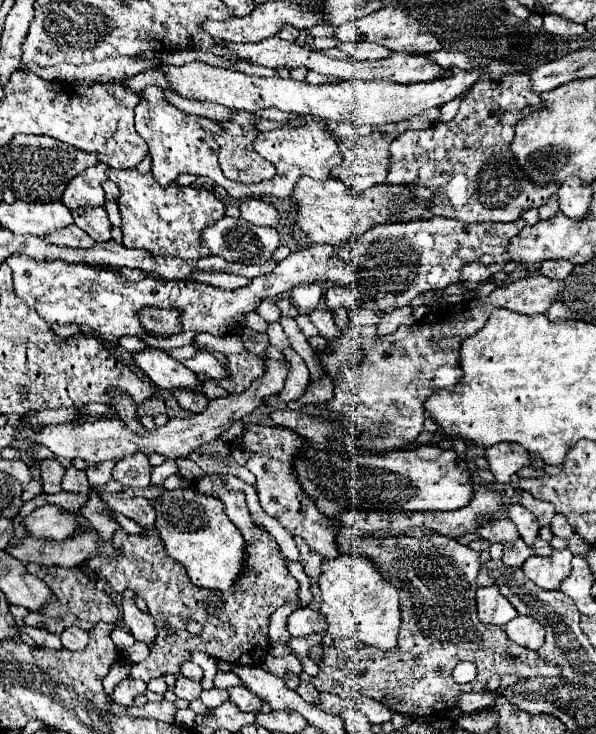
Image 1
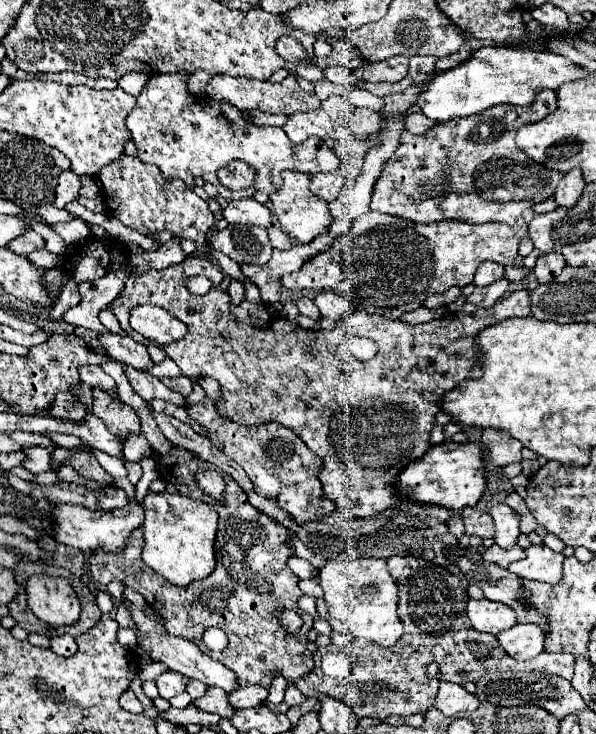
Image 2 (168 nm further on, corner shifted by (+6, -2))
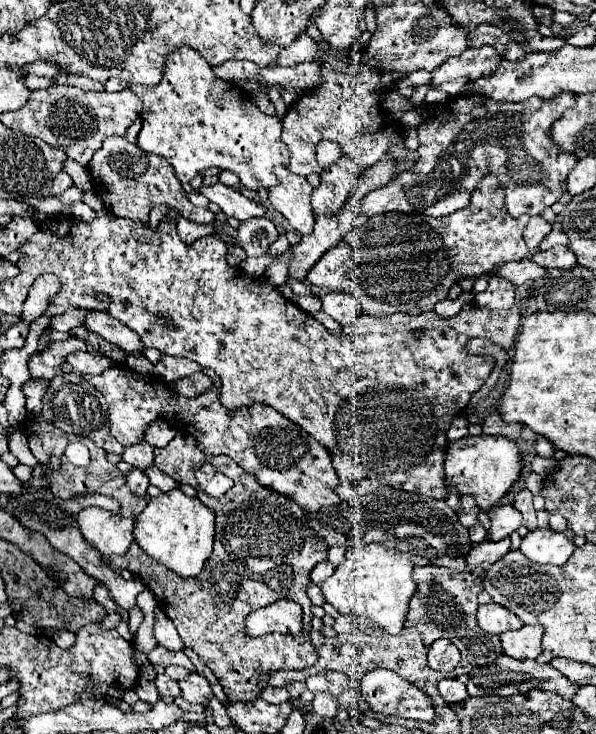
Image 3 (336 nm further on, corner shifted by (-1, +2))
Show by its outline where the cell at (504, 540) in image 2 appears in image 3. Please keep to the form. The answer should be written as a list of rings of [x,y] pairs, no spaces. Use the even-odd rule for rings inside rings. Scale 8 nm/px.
[[[512,505],[494,507],[488,511],[488,515],[492,521],[492,531],[490,531],[492,541],[500,541],[500,539],[508,537],[522,525],[522,513],[518,509],[514,509]]]

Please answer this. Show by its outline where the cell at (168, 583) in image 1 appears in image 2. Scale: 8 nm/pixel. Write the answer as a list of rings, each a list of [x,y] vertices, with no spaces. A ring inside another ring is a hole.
[[[175,447],[171,453],[155,451],[153,457],[159,465],[161,477],[165,479],[167,471],[179,493],[193,499],[201,499],[219,513],[219,529],[215,539],[217,567],[207,579],[199,579],[189,587],[175,587],[173,583],[167,583],[167,579],[151,571],[151,567],[143,563],[143,559],[139,559],[143,549],[143,529],[139,529],[135,531],[135,535],[131,535],[129,547],[125,547],[121,553],[91,553],[89,569],[95,583],[105,587],[113,579],[117,579],[127,587],[139,591],[145,597],[147,605],[159,611],[159,617],[165,621],[169,635],[183,637],[195,643],[202,652],[223,663],[235,673],[237,683],[241,687],[259,685],[263,689],[269,689],[275,673],[283,675],[289,683],[295,683],[299,677],[305,677],[313,669],[313,657],[305,647],[307,633],[313,629],[313,617],[309,613],[305,615],[305,611],[297,605],[297,599],[301,597],[301,591],[297,587],[299,577],[287,567],[287,559],[295,555],[289,531],[275,519],[257,511],[247,501],[245,491],[227,473],[223,475],[227,483],[223,499],[217,503],[211,497],[205,497],[205,493],[195,485],[195,471],[211,465],[201,459],[195,459],[191,451]],[[279,607],[291,607],[301,615],[303,631],[299,631],[299,635],[291,635],[291,639],[287,639],[287,635],[283,635],[283,631],[275,627],[271,611]],[[209,627],[221,627],[227,633],[229,645],[225,647],[225,651],[212,653],[206,647],[203,632]]]

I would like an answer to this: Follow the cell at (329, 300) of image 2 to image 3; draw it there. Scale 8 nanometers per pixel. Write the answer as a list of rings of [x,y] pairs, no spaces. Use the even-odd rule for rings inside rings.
[[[326,293],[320,295],[320,301],[322,301],[322,311],[328,313],[332,319],[336,319],[340,325],[352,323],[362,313],[362,309],[358,307],[358,299],[354,299],[354,295]]]

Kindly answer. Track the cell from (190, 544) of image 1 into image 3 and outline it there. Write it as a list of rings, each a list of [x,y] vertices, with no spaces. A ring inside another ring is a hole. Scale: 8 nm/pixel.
[[[174,489],[148,501],[146,509],[136,517],[134,539],[148,557],[164,563],[176,575],[198,577],[204,563],[212,555],[214,521],[214,511],[206,507],[198,497],[188,497],[180,489]]]

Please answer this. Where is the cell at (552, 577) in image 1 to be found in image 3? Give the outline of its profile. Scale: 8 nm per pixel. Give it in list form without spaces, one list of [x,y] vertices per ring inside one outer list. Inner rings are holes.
[[[550,527],[548,529],[534,529],[530,531],[520,545],[520,551],[532,561],[532,563],[550,563],[550,565],[564,565],[570,555],[574,553],[576,545],[574,541],[564,535],[556,533]]]

